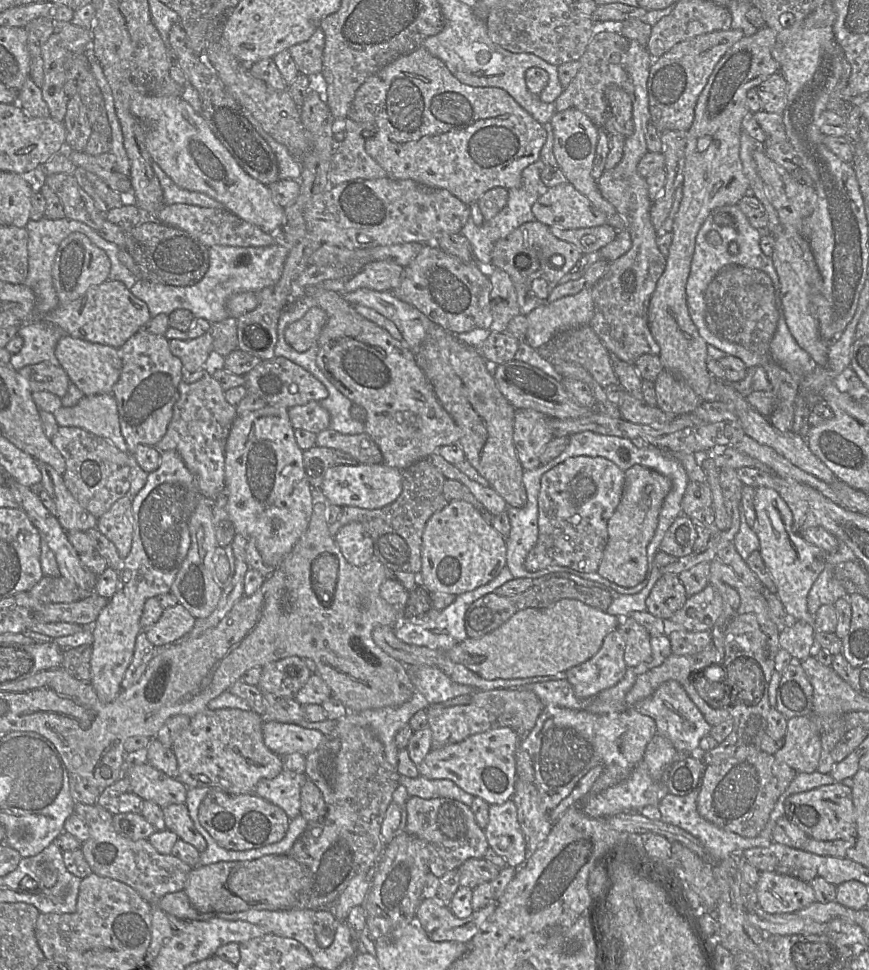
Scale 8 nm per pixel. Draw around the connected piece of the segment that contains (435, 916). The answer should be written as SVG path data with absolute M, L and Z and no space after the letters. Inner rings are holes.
M424 898L417 911L416 920L434 942L457 941L468 944L481 926L494 913L497 900L486 907L474 911L467 918L458 918L437 898Z

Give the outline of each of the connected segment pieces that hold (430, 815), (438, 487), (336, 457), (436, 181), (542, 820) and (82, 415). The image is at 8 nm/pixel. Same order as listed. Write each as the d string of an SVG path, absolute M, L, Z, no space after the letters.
M409 796L406 802L407 832L422 840L428 851L429 871L437 878L459 867L470 858L484 858L489 848L469 806L452 798L423 799Z
M421 459L401 471L402 492L391 504L379 509L363 509L345 506L339 518L329 524L332 537L344 525L351 522L361 523L373 541L374 557L386 568L419 574L422 566L422 535L429 518L442 510L448 501L443 494L445 476L427 459Z
M313 446L303 451L303 465L309 484L319 489L327 470L336 465L357 465L359 462L341 450Z
M423 46L397 58L367 78L355 93L348 111L348 118L356 123L376 123L377 132L365 140L365 150L385 170L386 176L396 180L413 180L429 187L446 189L468 205L477 203L479 198L492 188L519 188L522 185L523 170L539 160L540 151L547 138L545 126L535 120L504 89L473 87L460 82L451 74L443 61L430 54Z
M517 774L512 800L526 842L525 858L515 867L517 873L527 865L536 849L547 838L553 823L549 817L550 811L545 809L534 782L522 781Z
M110 393L84 395L74 406L61 406L53 415L61 427L82 428L105 438L120 451L128 452L121 434L116 400Z

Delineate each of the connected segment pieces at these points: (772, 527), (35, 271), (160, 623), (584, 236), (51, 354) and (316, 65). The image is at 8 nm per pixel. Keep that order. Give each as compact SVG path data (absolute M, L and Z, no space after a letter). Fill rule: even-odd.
M768 487L755 488L754 508L756 522L753 530L759 539L759 552L772 577L776 595L792 621L813 623L808 611L808 593L826 566L826 552L793 532L793 515L779 493Z
M43 217L39 221L30 219L26 224L25 229L28 232L28 274L24 284L31 288L36 296L36 311L39 315L49 313L60 304L53 286L52 267L61 242L73 232L80 232L86 235L94 245L106 252L111 262L109 280L121 281L129 290L138 280L136 276L120 262L118 258L120 248L116 244L103 239L99 236L97 231L82 222L67 217L58 220L51 220Z
M181 604L163 610L159 620L144 629L147 639L155 647L174 643L184 638L195 624L195 618Z
M608 224L579 229L550 227L550 231L556 238L576 246L582 254L599 251L602 247L612 242L618 232Z
M33 321L19 327L17 335L23 338L23 346L10 357L10 365L16 371L38 363L60 366L55 348L59 339L67 335L60 327L46 321Z
M318 27L307 41L288 49L300 74L308 76L321 73L324 44L324 32Z

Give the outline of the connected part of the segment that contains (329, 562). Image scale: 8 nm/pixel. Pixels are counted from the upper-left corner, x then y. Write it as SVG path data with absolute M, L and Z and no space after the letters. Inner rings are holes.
M331 553L320 554L311 564L311 585L316 596L329 595L332 603L334 588L337 583L338 560Z

